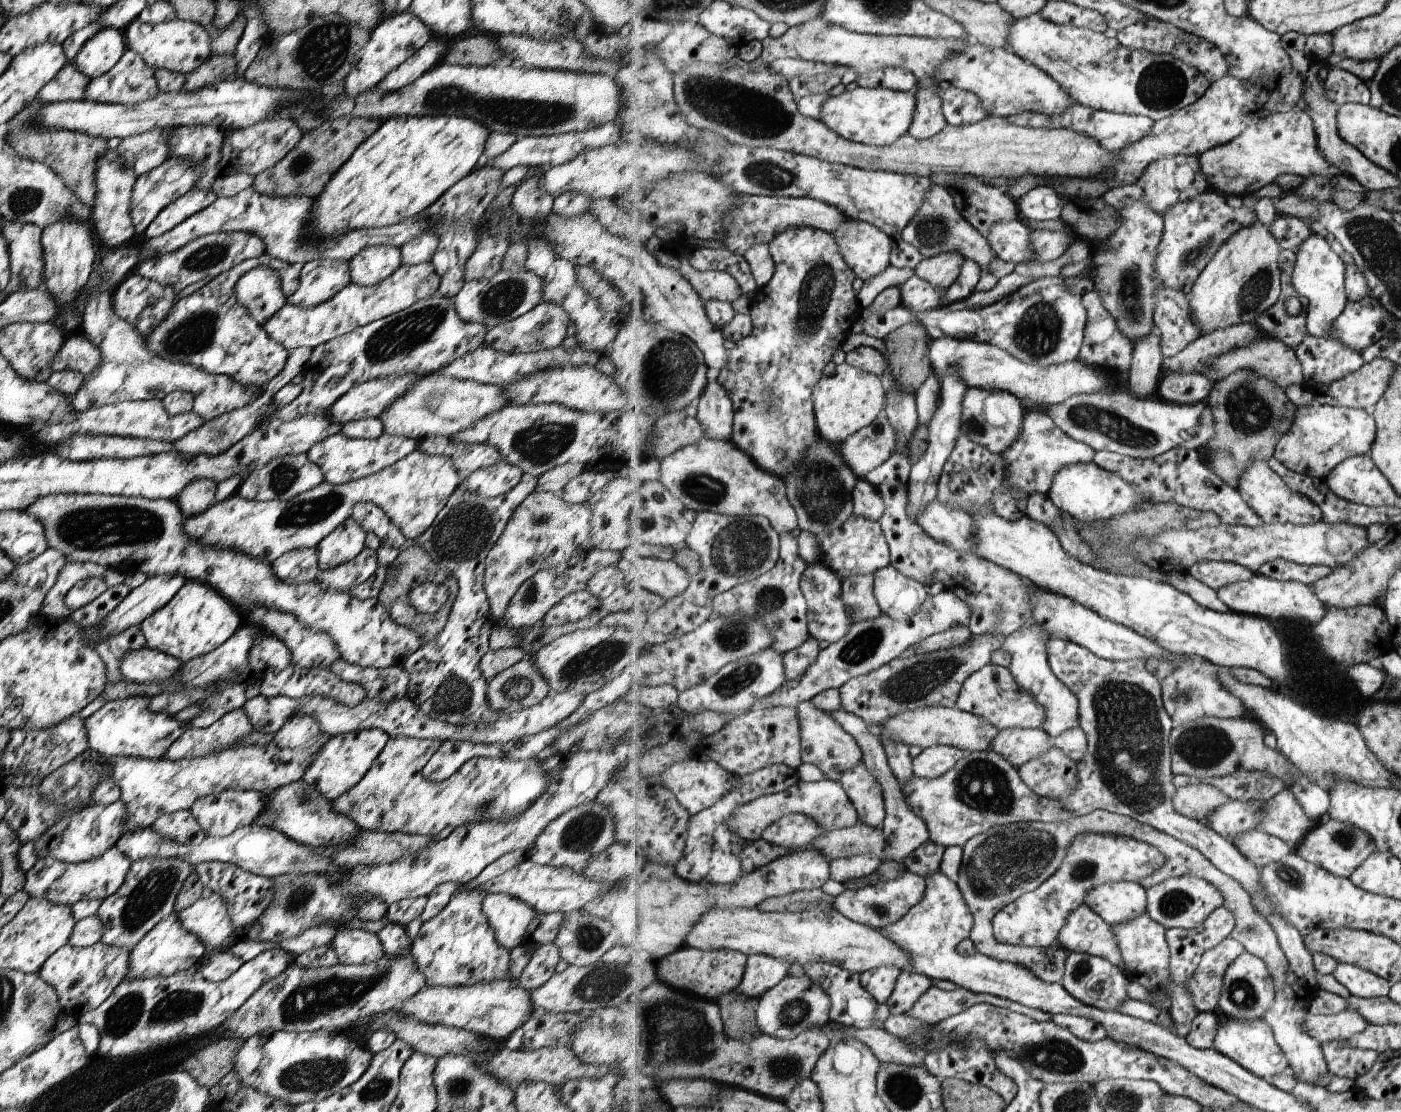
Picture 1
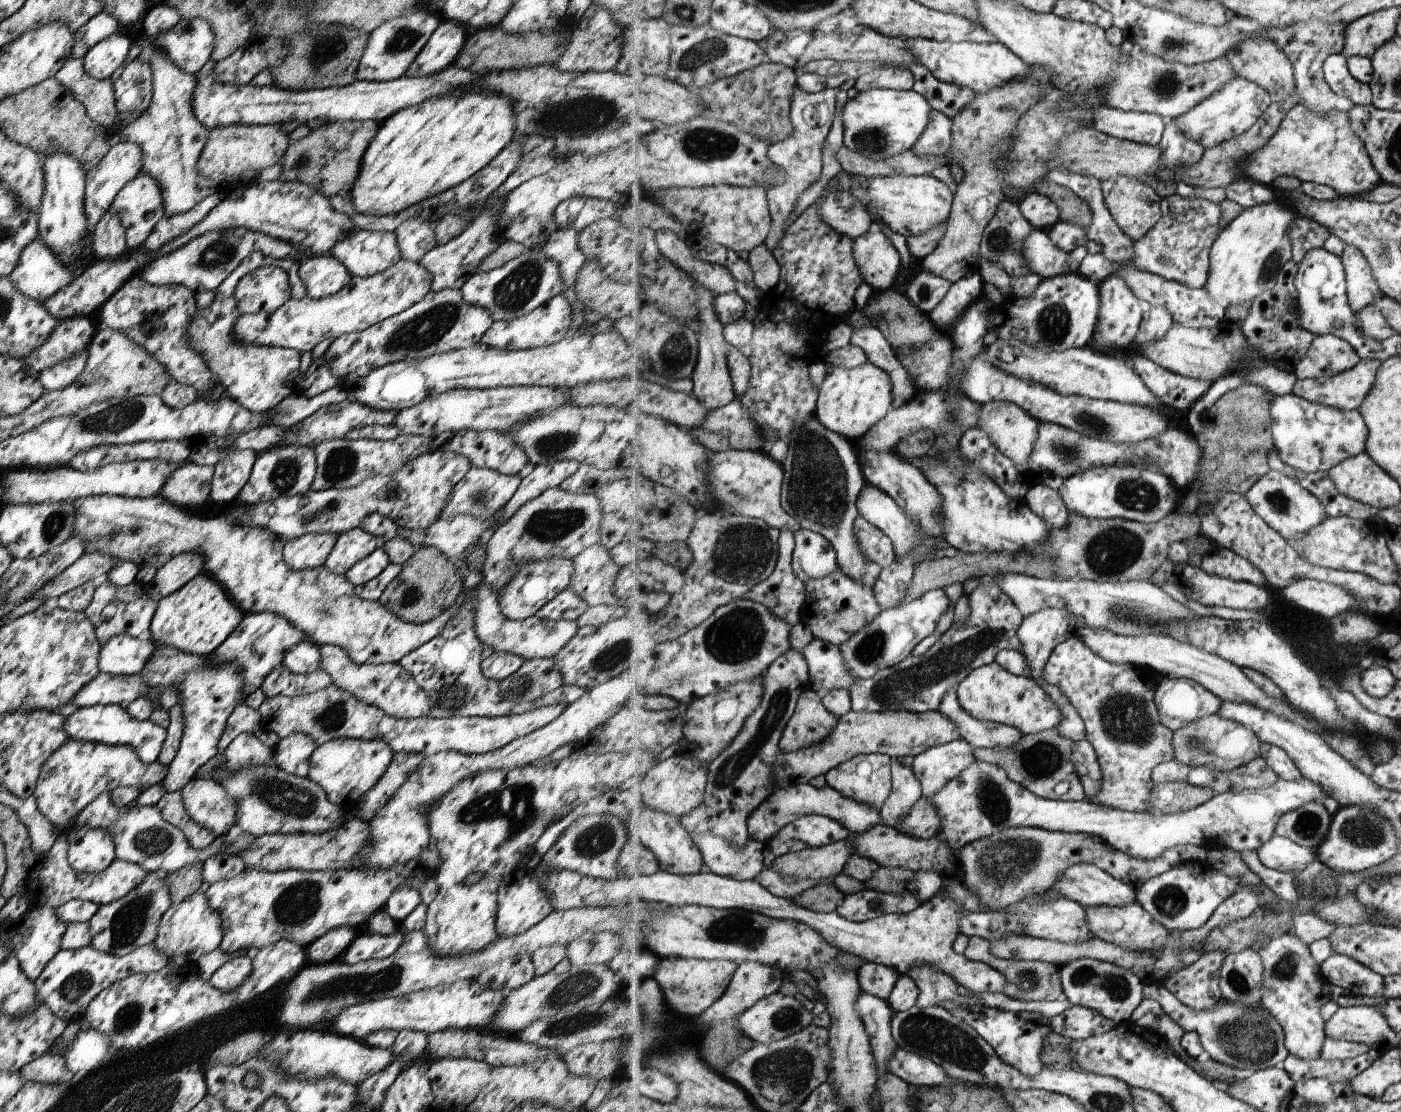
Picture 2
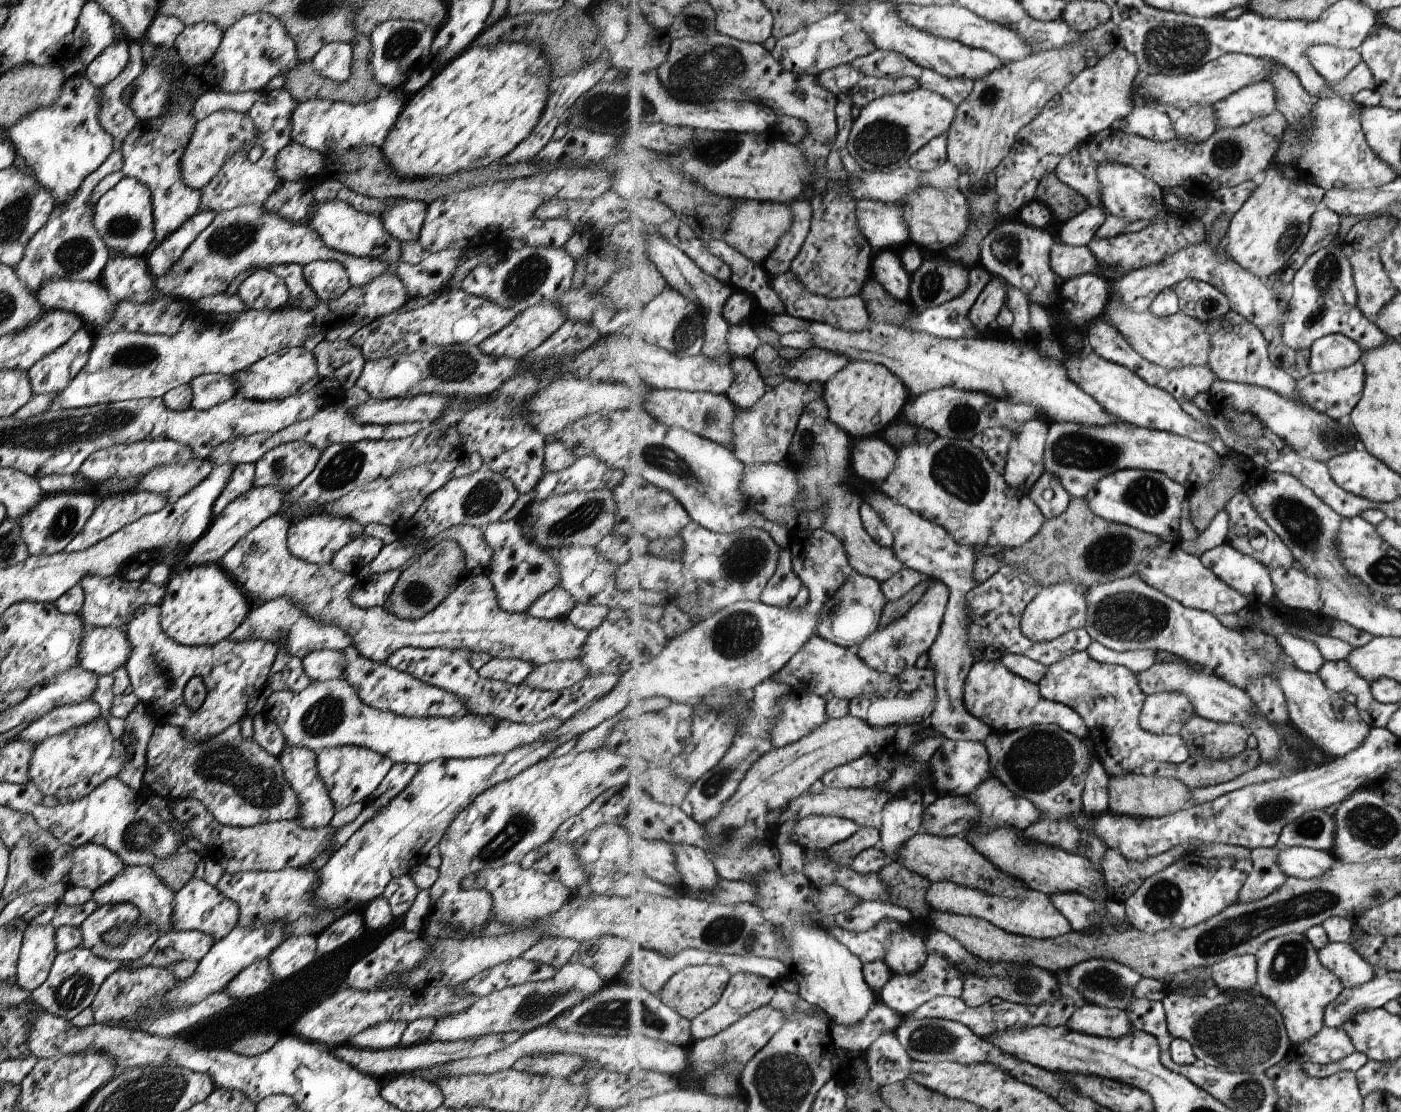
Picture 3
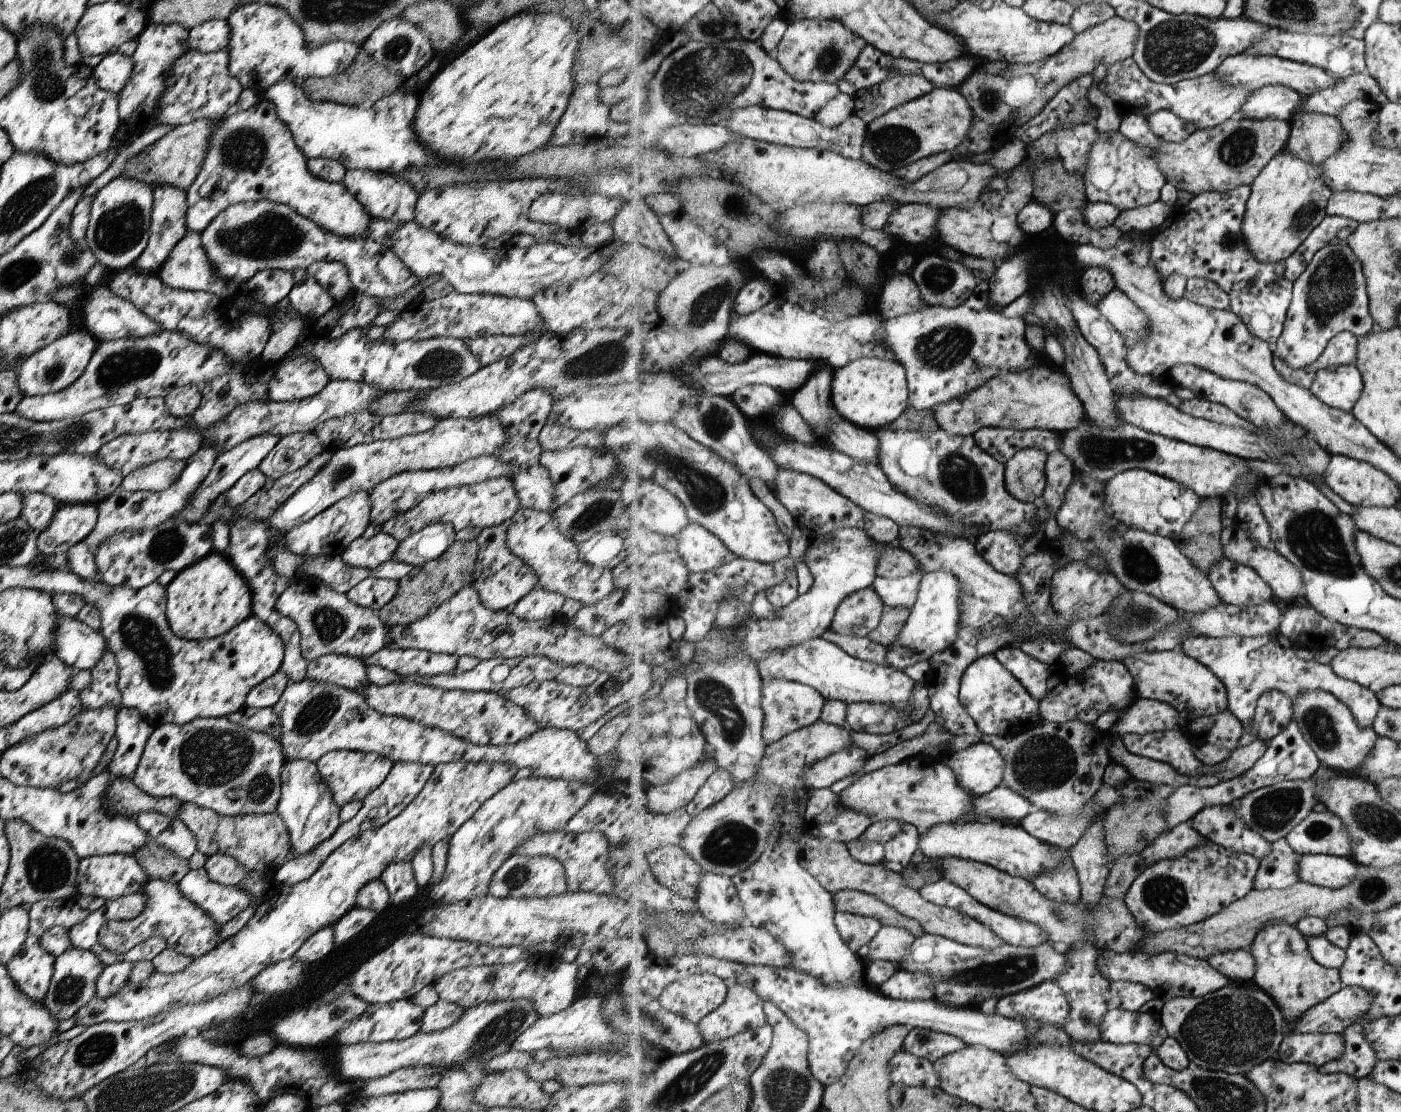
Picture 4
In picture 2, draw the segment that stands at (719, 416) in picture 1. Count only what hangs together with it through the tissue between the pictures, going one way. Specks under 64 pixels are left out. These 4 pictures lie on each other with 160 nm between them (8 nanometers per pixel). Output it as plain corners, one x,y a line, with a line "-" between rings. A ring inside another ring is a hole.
697,284
696,291
698,294
698,309
700,310
699,318
702,330
699,336
700,357
691,379
693,380
693,394
706,406
708,411
712,411
723,408
730,402
733,402
737,398
737,394
728,364
726,363
728,350
724,347
724,344
727,342
724,338
724,324
718,319
715,310
717,295
714,295
709,289
699,287

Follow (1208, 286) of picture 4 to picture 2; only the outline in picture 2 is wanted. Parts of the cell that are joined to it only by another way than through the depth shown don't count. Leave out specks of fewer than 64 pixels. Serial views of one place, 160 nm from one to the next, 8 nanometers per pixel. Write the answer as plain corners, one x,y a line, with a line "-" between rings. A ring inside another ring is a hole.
1055,169
1047,174
1047,179
1057,184
1071,188
1081,198
1084,198
1094,212
1092,225
1088,228
1088,238
1097,241
1103,247
1104,253
1112,260
1114,274
1121,277
1134,293
1153,307
1167,307
1174,316
1175,322
1194,329
1215,328
1225,318
1225,306
1203,289
1192,289
1177,281
1170,281
1161,275
1140,269
1134,262
1134,240
1123,232
1118,222
1113,218
1107,206
1102,182
1094,176
1080,175
1067,169

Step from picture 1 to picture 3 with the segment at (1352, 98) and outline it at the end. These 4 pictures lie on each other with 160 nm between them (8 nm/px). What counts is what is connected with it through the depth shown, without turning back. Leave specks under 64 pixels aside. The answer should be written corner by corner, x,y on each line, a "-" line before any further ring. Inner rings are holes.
1315,45
1308,55
1316,69
1329,83
1338,85
1359,63
1363,62
1358,49
1340,49
1333,45

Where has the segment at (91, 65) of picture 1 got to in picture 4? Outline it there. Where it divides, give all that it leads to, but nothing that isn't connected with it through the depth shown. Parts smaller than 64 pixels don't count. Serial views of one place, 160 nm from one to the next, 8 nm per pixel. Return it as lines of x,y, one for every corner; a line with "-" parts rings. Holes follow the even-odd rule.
114,50
107,53
92,68
92,77
94,78
95,84
102,91
111,91
117,94
127,82
132,68
133,63
131,57

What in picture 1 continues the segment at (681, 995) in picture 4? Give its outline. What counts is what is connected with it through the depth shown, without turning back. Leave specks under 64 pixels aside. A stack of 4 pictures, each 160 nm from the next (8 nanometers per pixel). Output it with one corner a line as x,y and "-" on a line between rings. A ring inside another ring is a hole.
683,946
665,958
659,959
659,980
683,992
691,992
710,1001
740,988
746,974
748,956
733,949
698,949

